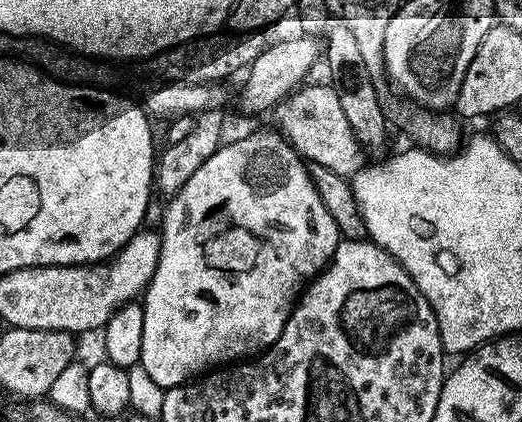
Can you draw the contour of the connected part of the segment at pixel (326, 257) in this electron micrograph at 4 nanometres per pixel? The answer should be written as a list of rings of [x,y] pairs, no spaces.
[[[278,130],[251,132],[232,144],[224,143],[215,151],[213,158],[209,158],[209,162],[205,162],[205,166],[201,166],[201,170],[197,170],[197,174],[193,174],[193,178],[189,178],[189,182],[185,182],[185,186],[181,186],[181,190],[170,197],[167,204],[167,209],[163,212],[157,270],[147,283],[147,291],[141,300],[143,337],[139,359],[149,378],[164,390],[188,383],[208,370],[215,370],[244,358],[254,358],[266,352],[273,342],[277,342],[277,338],[281,338],[281,330],[285,330],[285,322],[295,309],[301,293],[331,263],[335,247],[341,239],[337,222],[333,222],[333,214],[325,210],[325,202],[321,202],[321,194],[317,194],[315,184],[311,181],[308,165]]]

